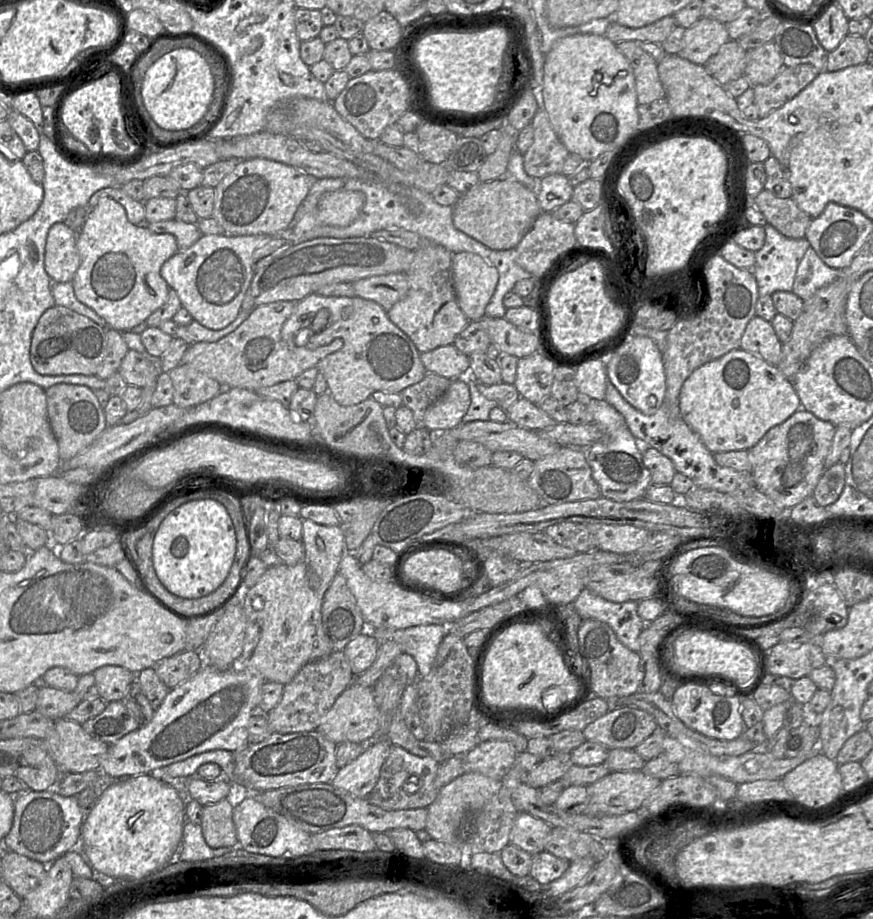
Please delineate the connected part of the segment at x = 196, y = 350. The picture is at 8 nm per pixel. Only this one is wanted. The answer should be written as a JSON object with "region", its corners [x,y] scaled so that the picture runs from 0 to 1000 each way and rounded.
{"region":[[[316,328],[293,333],[273,357],[250,371],[218,374],[207,395],[235,406],[254,419],[286,425],[339,412],[352,402],[363,399],[371,388],[393,378],[391,368],[361,380],[340,378],[333,369],[328,373],[323,368],[323,356],[336,341],[339,330]]]}

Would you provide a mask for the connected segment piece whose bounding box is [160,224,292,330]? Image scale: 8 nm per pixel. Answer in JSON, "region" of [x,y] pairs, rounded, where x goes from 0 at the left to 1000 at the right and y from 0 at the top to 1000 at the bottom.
{"region":[[[334,244],[316,256],[231,256],[219,269],[204,273],[190,283],[183,298],[203,318],[208,334],[222,348],[238,358],[253,359],[271,346],[279,323],[286,313],[291,300],[290,275],[313,258],[334,262]]]}

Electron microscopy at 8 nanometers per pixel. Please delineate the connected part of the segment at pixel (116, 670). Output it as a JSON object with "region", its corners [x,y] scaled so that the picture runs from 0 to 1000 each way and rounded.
{"region":[[[121,724],[107,731],[113,752],[113,758],[120,764],[141,762],[147,755],[156,733],[132,724]]]}

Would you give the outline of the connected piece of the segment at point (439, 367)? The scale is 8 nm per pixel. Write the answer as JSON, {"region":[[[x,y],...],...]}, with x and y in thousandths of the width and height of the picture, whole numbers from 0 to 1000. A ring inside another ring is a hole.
{"region":[[[519,374],[481,384],[489,406],[498,406],[513,412],[523,412],[538,406],[537,387]]]}

